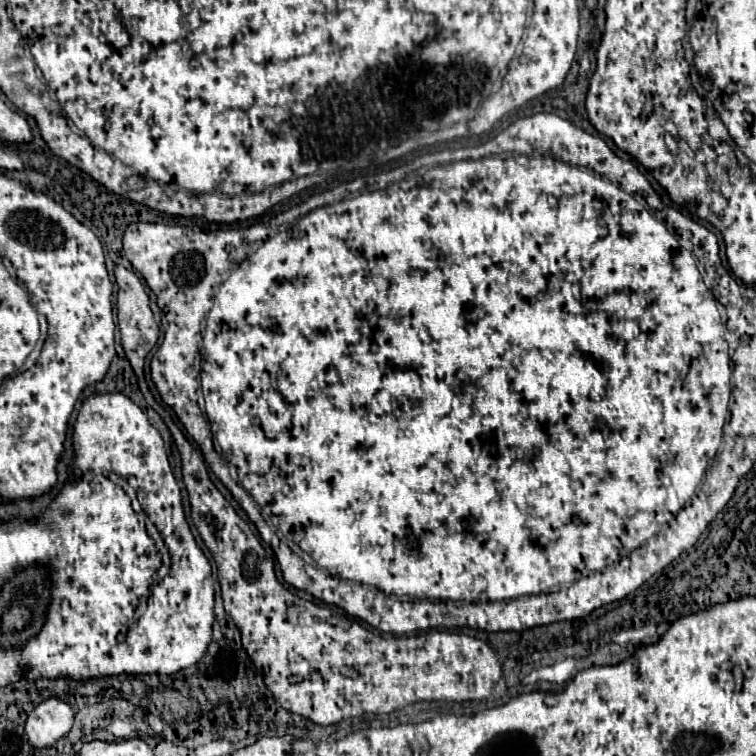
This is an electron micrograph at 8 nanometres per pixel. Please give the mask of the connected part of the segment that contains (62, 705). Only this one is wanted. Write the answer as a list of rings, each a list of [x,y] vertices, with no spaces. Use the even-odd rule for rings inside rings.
[[[48,698],[38,704],[26,720],[28,742],[36,748],[54,746],[58,738],[70,732],[74,722],[74,708],[58,698]]]

